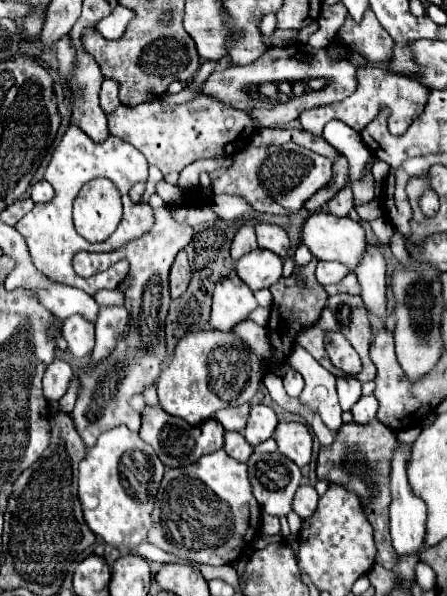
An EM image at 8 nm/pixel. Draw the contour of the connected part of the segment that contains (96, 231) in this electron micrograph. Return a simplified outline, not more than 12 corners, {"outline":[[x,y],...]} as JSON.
{"outline":[[110,181],[86,183],[74,201],[76,231],[106,241],[122,219]]}

